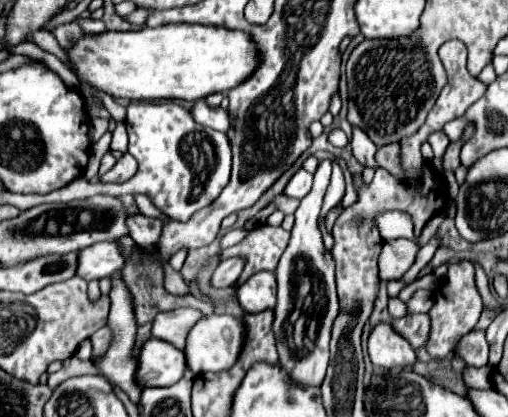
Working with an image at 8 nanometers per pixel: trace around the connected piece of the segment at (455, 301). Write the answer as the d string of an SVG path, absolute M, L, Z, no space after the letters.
M471 261L451 263L445 279L437 287L437 299L429 311L431 331L429 331L429 341L425 343L427 353L433 359L447 357L453 351L453 347L457 345L457 341L477 325L481 311L483 311L483 301L481 301L481 295L477 291L477 285L475 285L473 263Z

